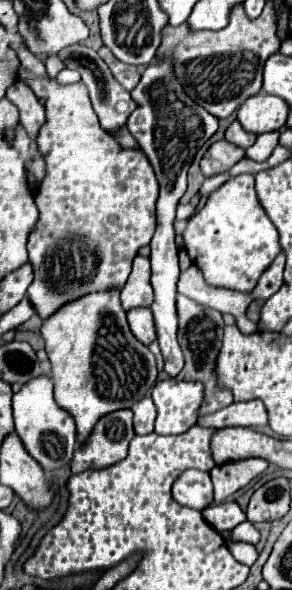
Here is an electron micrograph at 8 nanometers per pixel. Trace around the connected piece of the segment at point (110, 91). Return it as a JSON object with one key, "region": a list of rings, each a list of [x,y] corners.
{"region":[[[83,44],[79,46],[73,46],[73,48],[63,48],[63,52],[59,54],[59,58],[67,64],[67,68],[73,68],[81,74],[81,80],[85,82],[85,86],[89,88],[89,96],[91,96],[91,102],[93,102],[93,110],[95,114],[99,116],[99,124],[105,132],[109,134],[115,134],[119,132],[125,124],[127,124],[127,118],[129,114],[135,110],[135,102],[131,98],[131,94],[113,78],[111,70],[107,68],[107,64],[99,58],[99,54]]]}

